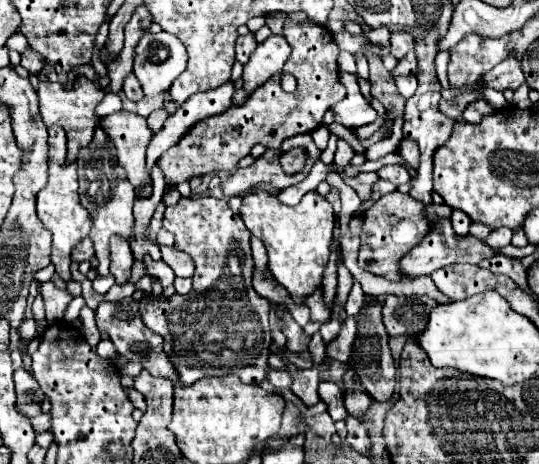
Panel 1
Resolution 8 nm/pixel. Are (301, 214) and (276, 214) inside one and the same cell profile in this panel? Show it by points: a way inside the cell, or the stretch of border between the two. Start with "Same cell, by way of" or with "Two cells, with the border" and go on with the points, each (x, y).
Same cell, by way of (289, 213)

